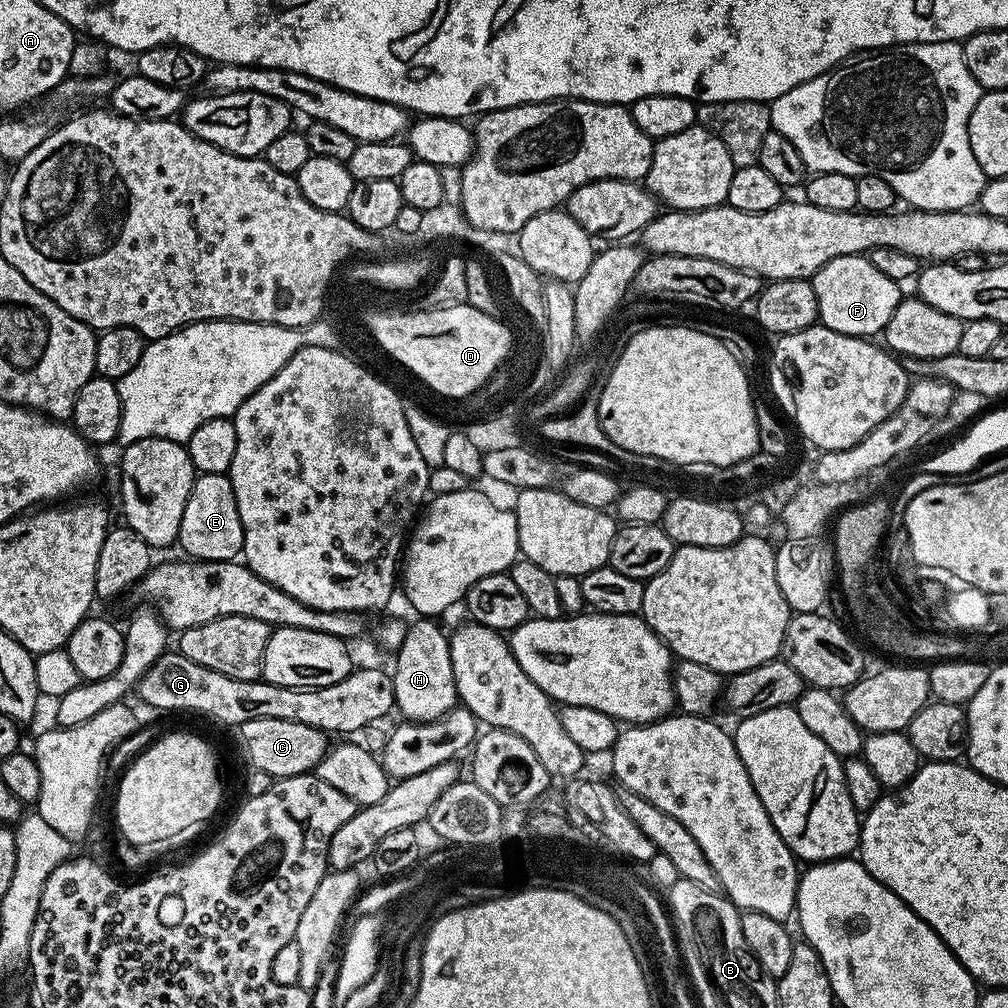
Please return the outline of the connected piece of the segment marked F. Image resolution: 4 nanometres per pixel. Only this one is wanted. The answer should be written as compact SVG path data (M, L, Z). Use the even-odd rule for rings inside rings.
M864 254L834 258L826 262L826 266L818 269L810 279L814 286L814 294L818 294L819 323L838 334L847 336L872 338L875 337L875 332L876 335L883 333L886 322L890 322L890 314L894 314L902 299L901 285L895 280L886 278L886 274L882 274L882 270L878 270L878 266L874 266L871 259Z

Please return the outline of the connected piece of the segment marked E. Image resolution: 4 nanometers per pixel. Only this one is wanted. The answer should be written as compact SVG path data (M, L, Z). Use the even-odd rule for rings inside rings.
M223 472L218 474L200 474L192 483L190 498L186 498L186 510L182 510L182 526L178 548L185 557L196 562L232 562L244 551L244 527L242 518L238 518L238 502L234 498L234 486Z

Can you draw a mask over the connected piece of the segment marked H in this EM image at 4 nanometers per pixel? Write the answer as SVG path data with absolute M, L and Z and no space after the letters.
M419 617L408 624L401 646L396 650L396 670L393 674L396 708L403 719L411 723L428 723L440 719L457 707L457 694L452 670L449 635L429 617Z

